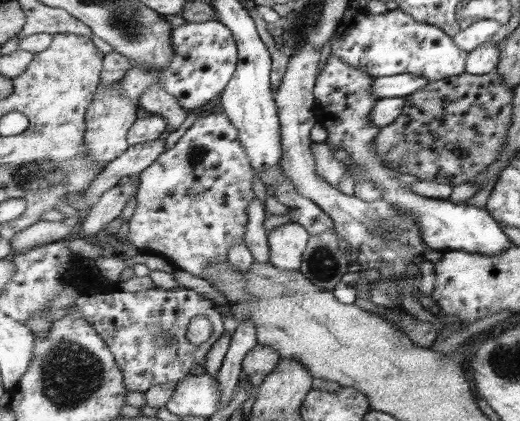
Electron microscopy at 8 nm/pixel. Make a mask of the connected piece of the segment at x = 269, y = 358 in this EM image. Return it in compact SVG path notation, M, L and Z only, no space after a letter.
M258 344L255 345L242 360L242 375L248 378L248 382L254 387L262 385L265 377L272 373L281 354L273 347Z

